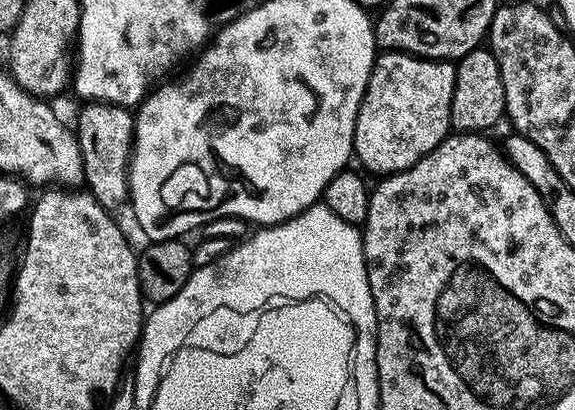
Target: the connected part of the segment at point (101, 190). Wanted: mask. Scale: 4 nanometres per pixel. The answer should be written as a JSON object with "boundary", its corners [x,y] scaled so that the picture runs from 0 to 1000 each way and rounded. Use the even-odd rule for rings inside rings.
{"boundary":[[[153,246],[144,259],[132,290],[129,327],[143,373],[146,446],[179,505],[203,510],[224,493],[223,407],[230,400],[230,354],[237,346],[237,295],[224,263],[197,251]]]}

